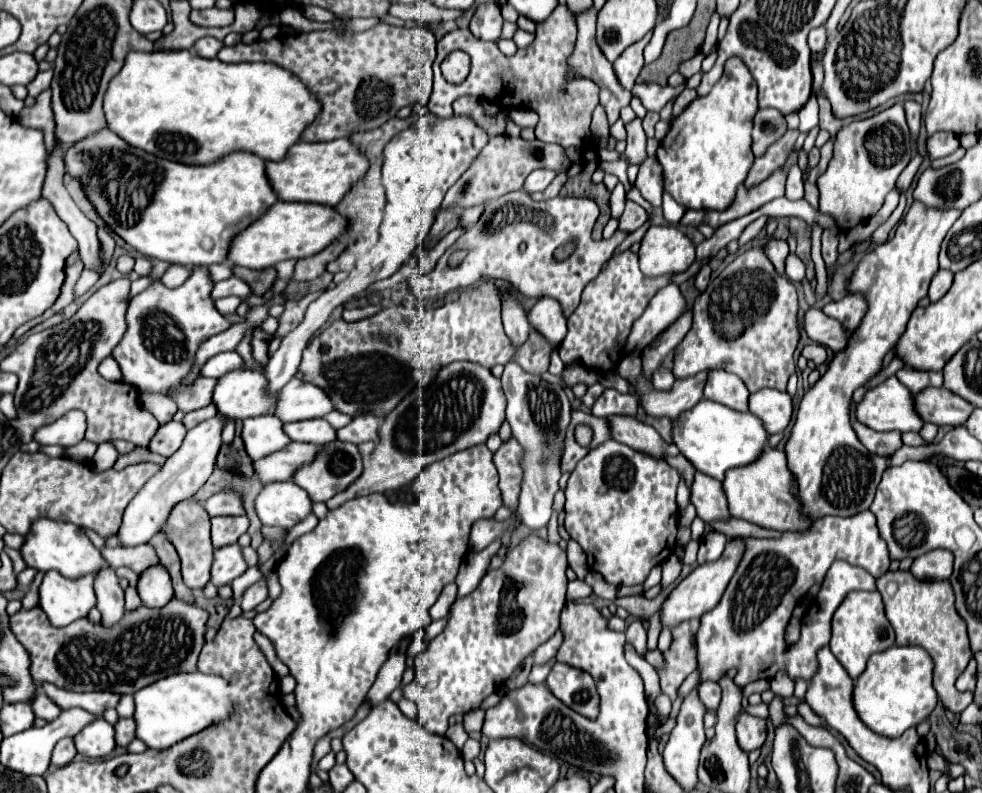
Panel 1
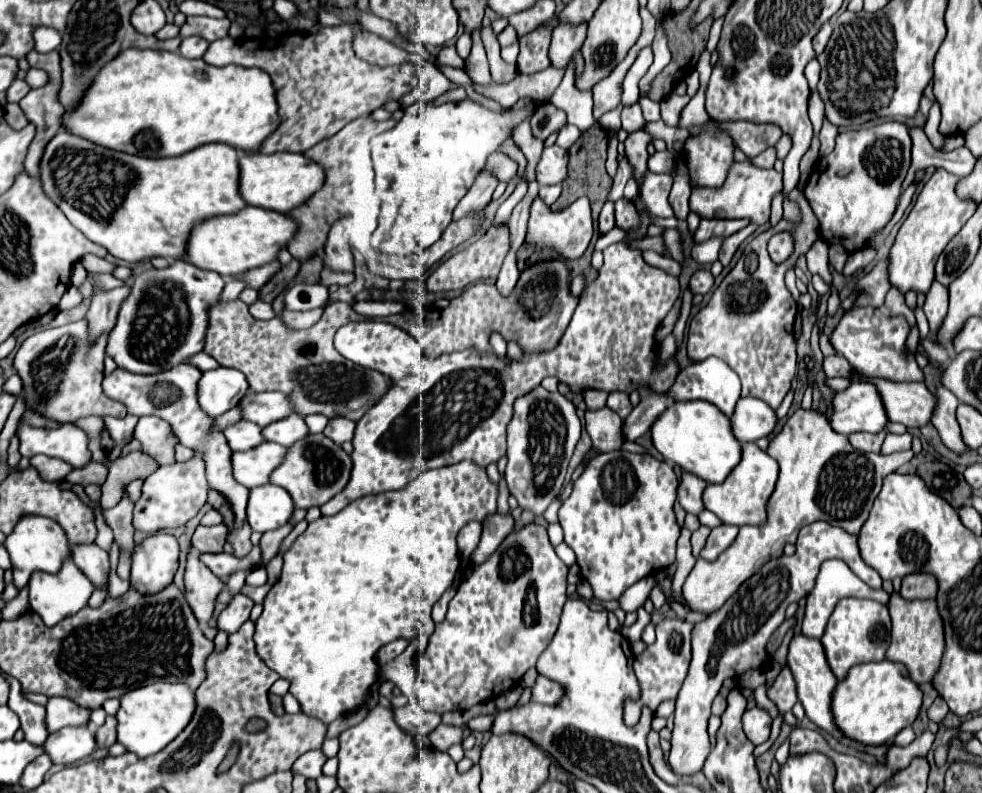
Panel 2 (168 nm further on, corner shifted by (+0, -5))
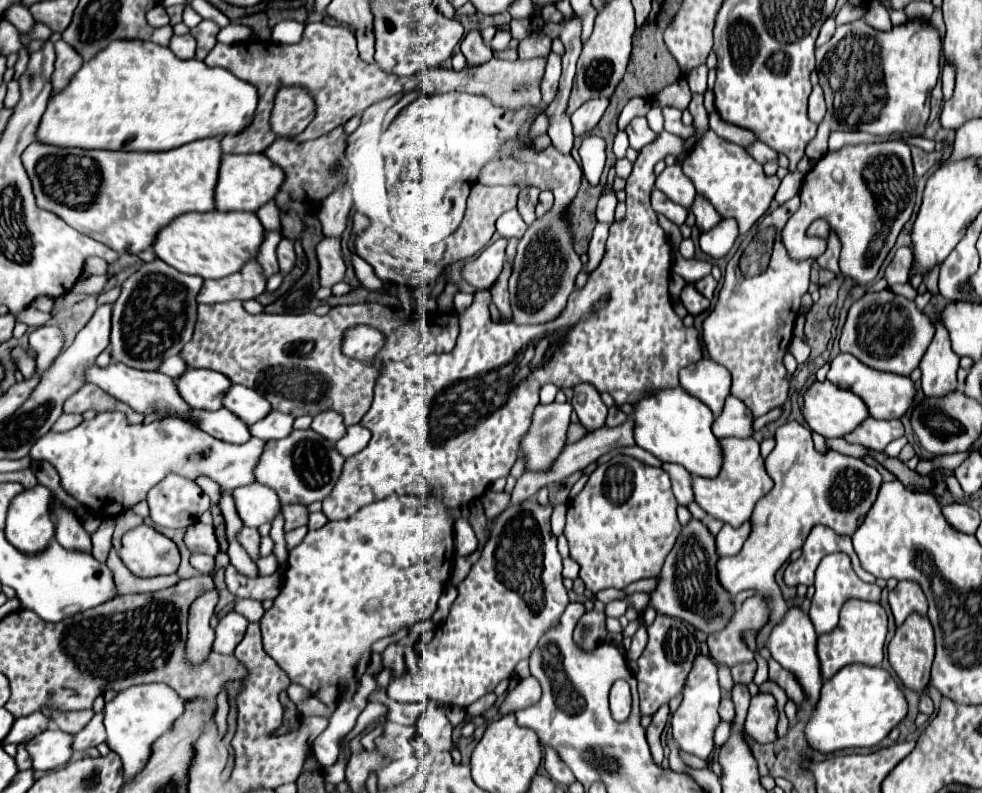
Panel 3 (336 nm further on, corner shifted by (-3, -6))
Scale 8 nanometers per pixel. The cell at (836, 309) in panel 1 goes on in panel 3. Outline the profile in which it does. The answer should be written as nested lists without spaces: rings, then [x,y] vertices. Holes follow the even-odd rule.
[[[899,248],[891,260],[891,264],[885,270],[885,278],[889,286],[893,284],[905,284],[909,282],[909,272],[913,270],[913,250],[911,248]]]

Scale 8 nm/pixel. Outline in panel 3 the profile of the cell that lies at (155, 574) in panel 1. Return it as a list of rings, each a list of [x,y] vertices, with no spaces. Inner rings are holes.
[[[141,524],[121,538],[119,558],[139,578],[173,574],[179,568],[177,546],[149,524]]]

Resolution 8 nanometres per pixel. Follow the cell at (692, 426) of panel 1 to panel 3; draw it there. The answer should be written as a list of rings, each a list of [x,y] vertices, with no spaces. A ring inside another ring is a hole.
[[[681,386],[655,390],[633,404],[633,438],[635,444],[651,452],[661,462],[675,462],[685,466],[689,474],[715,478],[721,470],[721,448],[711,432],[715,416],[695,396],[687,394]]]

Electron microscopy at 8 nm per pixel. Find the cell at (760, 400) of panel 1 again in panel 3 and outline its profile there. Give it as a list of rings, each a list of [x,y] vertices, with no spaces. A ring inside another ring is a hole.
[[[729,396],[723,412],[715,418],[711,430],[717,438],[725,438],[725,436],[735,436],[735,438],[751,438],[753,428],[751,428],[753,416],[747,410],[747,406],[743,406],[743,402],[739,402],[739,398]]]

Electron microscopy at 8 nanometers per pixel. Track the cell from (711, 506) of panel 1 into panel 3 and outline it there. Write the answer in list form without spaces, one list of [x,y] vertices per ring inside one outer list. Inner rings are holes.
[[[663,464],[661,466],[669,478],[671,478],[671,486],[673,486],[673,494],[677,498],[677,504],[687,506],[689,502],[693,502],[693,488],[691,488],[691,474],[679,466],[679,464]]]

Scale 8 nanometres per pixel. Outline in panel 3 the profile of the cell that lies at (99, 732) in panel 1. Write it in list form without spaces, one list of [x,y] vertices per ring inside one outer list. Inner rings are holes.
[[[51,726],[31,738],[25,746],[31,754],[31,762],[35,770],[53,770],[59,766],[65,766],[71,758],[71,740],[73,736],[67,732],[61,732],[59,728]]]

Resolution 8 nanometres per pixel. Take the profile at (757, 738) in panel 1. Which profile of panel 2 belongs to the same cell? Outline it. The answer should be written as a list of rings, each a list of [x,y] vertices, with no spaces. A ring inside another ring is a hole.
[[[754,707],[754,709],[748,709],[742,717],[742,725],[744,725],[744,733],[746,737],[754,743],[754,745],[760,745],[764,741],[770,739],[770,725],[772,725],[772,719],[766,711]]]

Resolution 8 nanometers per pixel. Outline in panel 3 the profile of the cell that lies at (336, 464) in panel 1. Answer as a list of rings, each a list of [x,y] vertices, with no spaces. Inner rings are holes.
[[[311,428],[293,430],[287,438],[265,442],[263,454],[255,466],[255,482],[269,486],[279,494],[281,504],[311,504],[331,494],[339,480],[345,458],[337,454],[335,446]]]

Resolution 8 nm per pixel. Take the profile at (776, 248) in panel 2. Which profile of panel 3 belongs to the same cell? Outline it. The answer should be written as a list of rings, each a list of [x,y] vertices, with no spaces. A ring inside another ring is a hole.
[[[879,142],[843,146],[839,152],[827,152],[807,172],[799,196],[801,208],[781,230],[789,256],[817,258],[821,254],[819,238],[807,238],[805,230],[813,220],[823,218],[841,238],[840,271],[849,276],[853,284],[865,286],[875,280],[889,250],[895,246],[903,224],[913,214],[917,190],[911,150],[905,142]]]

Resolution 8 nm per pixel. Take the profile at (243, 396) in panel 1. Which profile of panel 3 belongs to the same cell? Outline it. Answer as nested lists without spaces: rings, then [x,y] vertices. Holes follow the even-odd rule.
[[[187,370],[175,378],[179,396],[199,410],[219,410],[221,396],[229,390],[231,382],[215,370]]]

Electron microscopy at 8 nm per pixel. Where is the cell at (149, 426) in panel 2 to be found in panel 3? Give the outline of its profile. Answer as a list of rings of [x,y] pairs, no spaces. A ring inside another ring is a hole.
[[[97,412],[95,418],[83,420],[79,426],[67,432],[49,432],[43,438],[39,438],[29,456],[33,460],[47,460],[55,466],[61,478],[61,488],[73,496],[79,504],[83,504],[91,514],[99,518],[115,518],[125,510],[131,510],[135,504],[147,498],[147,492],[163,480],[167,474],[175,472],[183,478],[197,480],[199,476],[207,476],[215,480],[223,490],[235,490],[239,486],[255,482],[253,468],[257,464],[257,458],[263,452],[263,444],[259,438],[249,438],[245,444],[227,444],[219,442],[217,438],[211,438],[209,434],[203,434],[203,430],[195,426],[187,426],[183,420],[167,418],[161,422],[151,424],[129,424],[125,414],[119,412]]]

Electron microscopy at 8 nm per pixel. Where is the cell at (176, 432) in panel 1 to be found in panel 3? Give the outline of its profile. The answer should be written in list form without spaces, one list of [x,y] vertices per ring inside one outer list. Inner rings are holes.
[[[201,476],[201,478],[197,478],[197,484],[201,486],[201,490],[203,490],[205,494],[209,494],[211,504],[219,504],[219,500],[221,500],[221,494],[219,494],[219,492],[221,492],[221,488],[219,488],[213,480]]]

